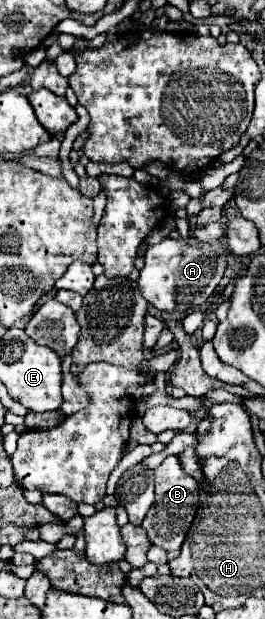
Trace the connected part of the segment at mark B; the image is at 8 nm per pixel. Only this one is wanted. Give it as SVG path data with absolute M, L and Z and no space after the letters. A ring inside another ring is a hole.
M168 455L160 467L154 469L154 483L156 483L156 499L152 507L148 509L148 515L144 517L144 531L148 533L148 539L166 551L180 549L184 543L184 537L194 521L194 515L198 511L200 503L200 483L184 471L180 465L178 455Z

